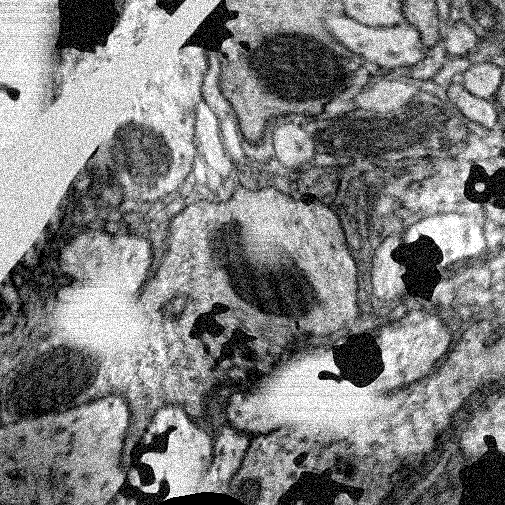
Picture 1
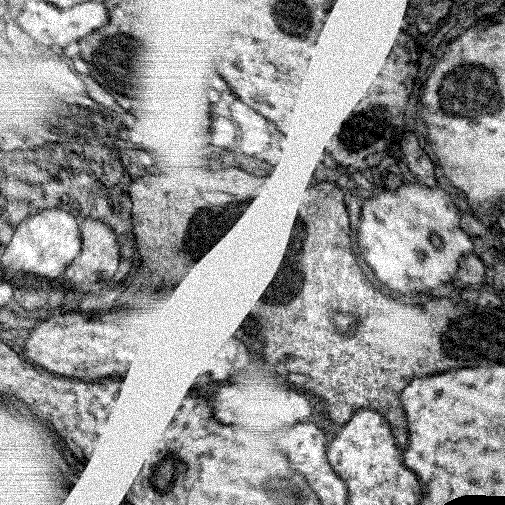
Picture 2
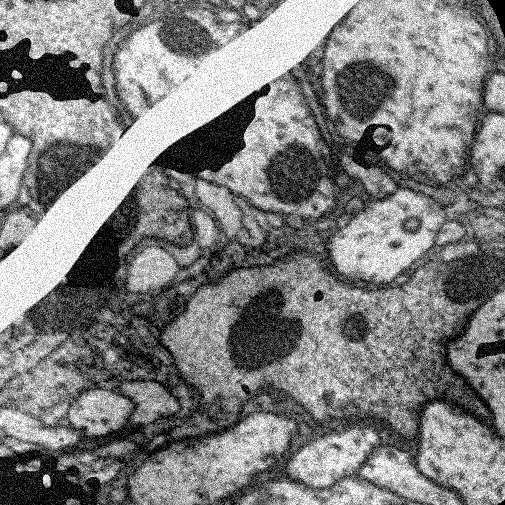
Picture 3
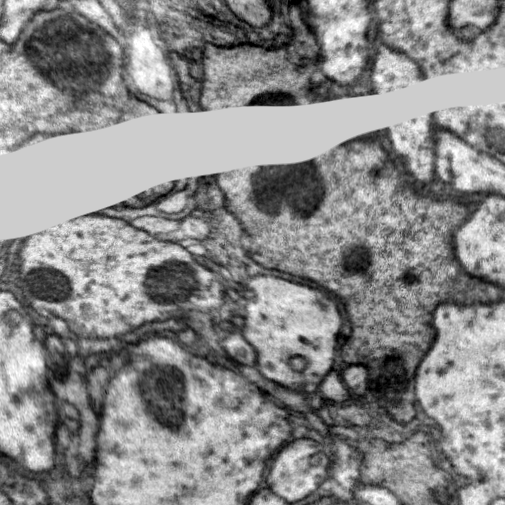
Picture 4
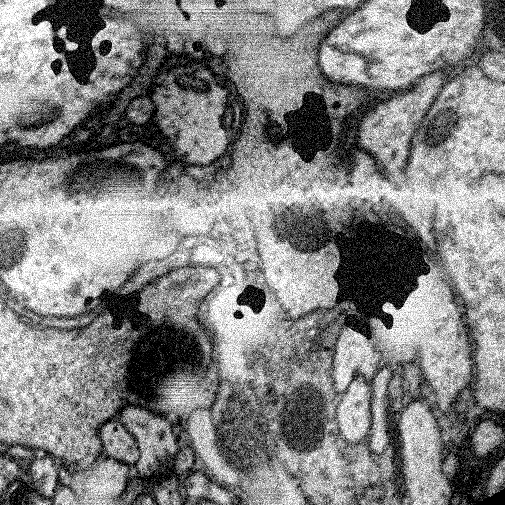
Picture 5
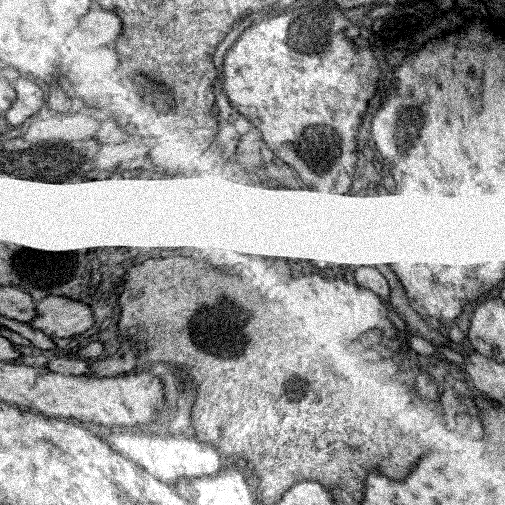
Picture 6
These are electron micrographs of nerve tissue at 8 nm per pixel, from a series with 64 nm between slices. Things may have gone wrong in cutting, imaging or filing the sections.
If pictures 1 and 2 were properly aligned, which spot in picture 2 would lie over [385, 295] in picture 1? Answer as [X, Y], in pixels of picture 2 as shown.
[110, 273]

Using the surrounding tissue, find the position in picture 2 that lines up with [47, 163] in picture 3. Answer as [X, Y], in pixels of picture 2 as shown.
[109, 46]

